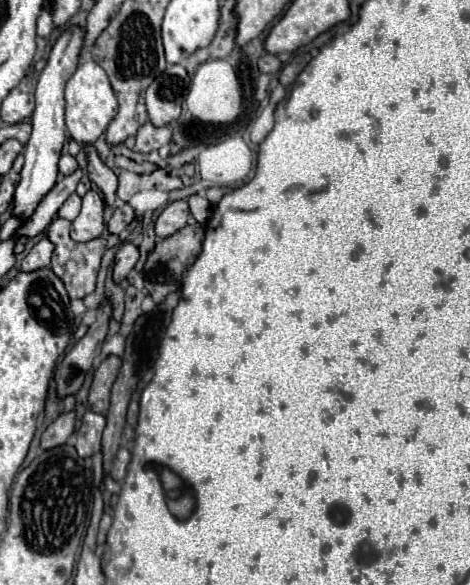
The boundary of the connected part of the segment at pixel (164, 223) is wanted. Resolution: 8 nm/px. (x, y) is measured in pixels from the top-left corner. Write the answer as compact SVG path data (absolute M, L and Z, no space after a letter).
M185 200L169 202L155 222L155 234L159 238L167 238L167 236L175 234L177 230L181 230L187 224L187 214L189 214L189 206Z

